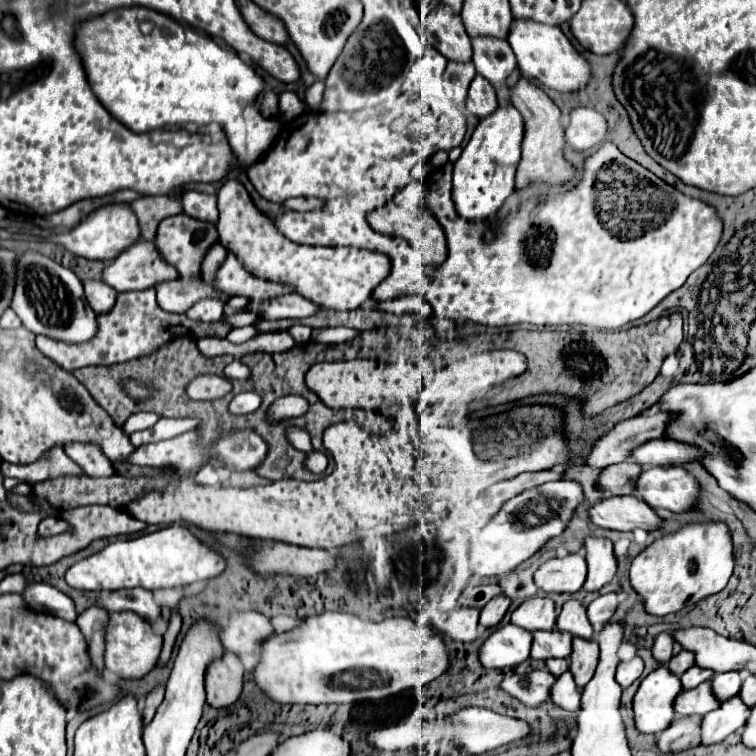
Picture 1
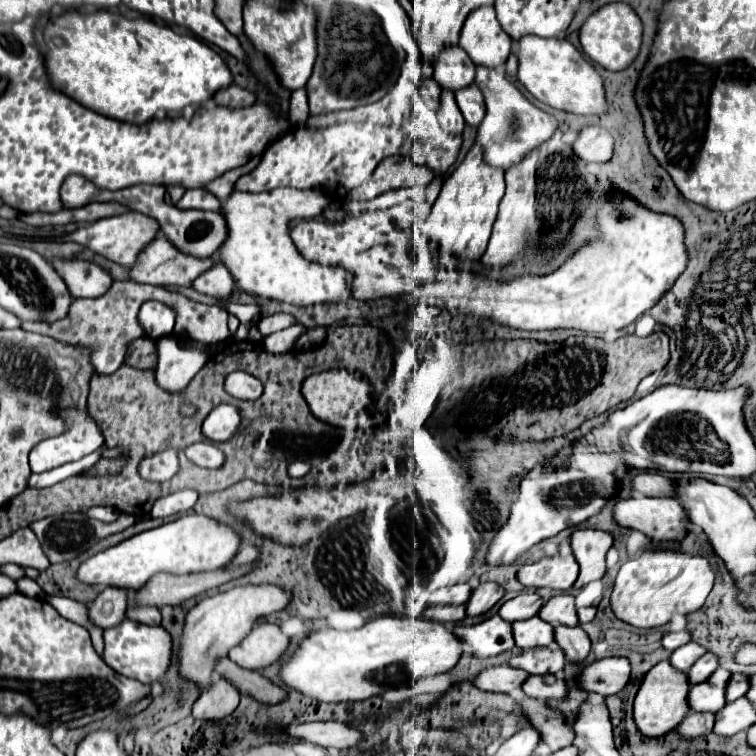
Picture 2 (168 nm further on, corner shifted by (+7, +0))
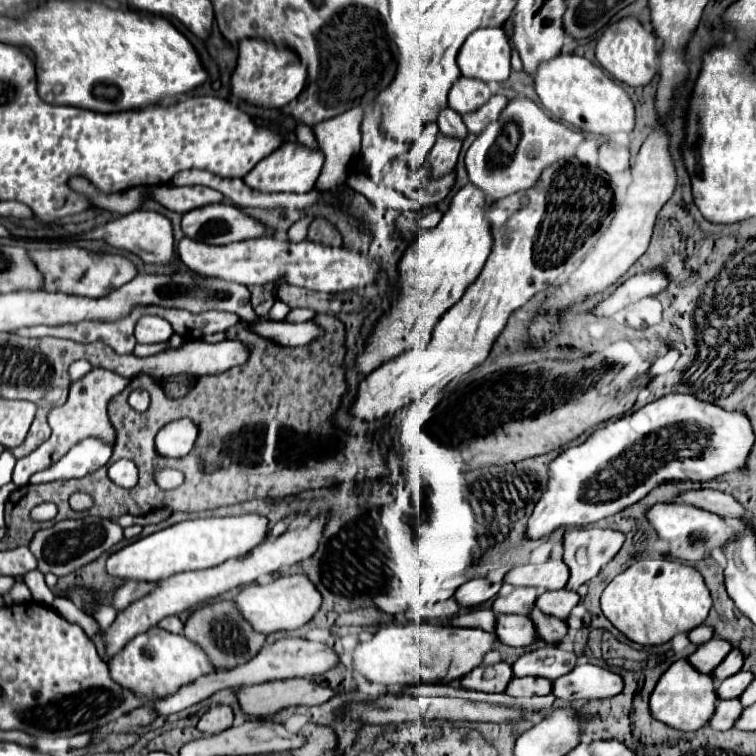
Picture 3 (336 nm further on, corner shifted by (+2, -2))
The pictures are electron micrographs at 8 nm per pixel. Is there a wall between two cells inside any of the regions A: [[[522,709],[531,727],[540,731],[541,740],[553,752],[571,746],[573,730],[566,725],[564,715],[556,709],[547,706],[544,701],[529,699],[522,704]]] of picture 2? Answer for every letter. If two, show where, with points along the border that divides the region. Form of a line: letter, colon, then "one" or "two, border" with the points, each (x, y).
A: one

